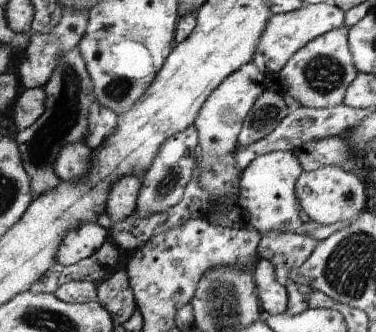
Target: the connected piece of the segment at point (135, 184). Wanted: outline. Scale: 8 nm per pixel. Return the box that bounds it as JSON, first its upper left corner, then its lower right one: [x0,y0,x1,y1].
[106,177,142,223]

